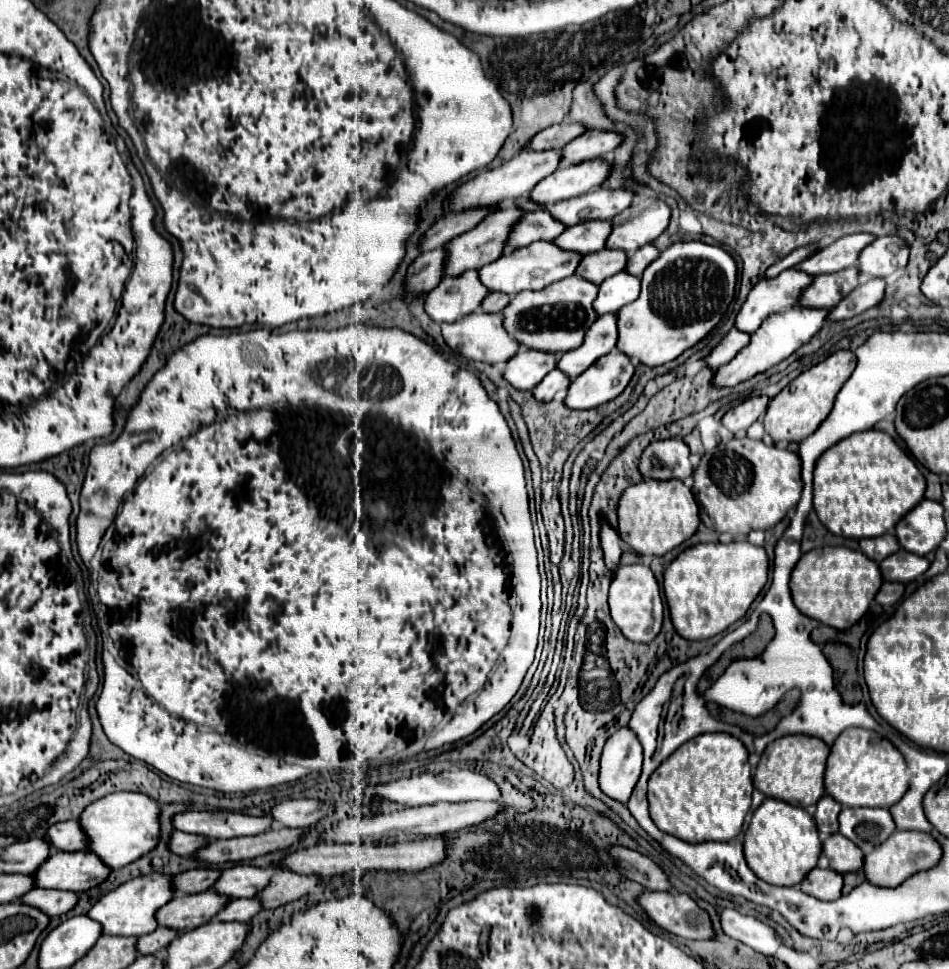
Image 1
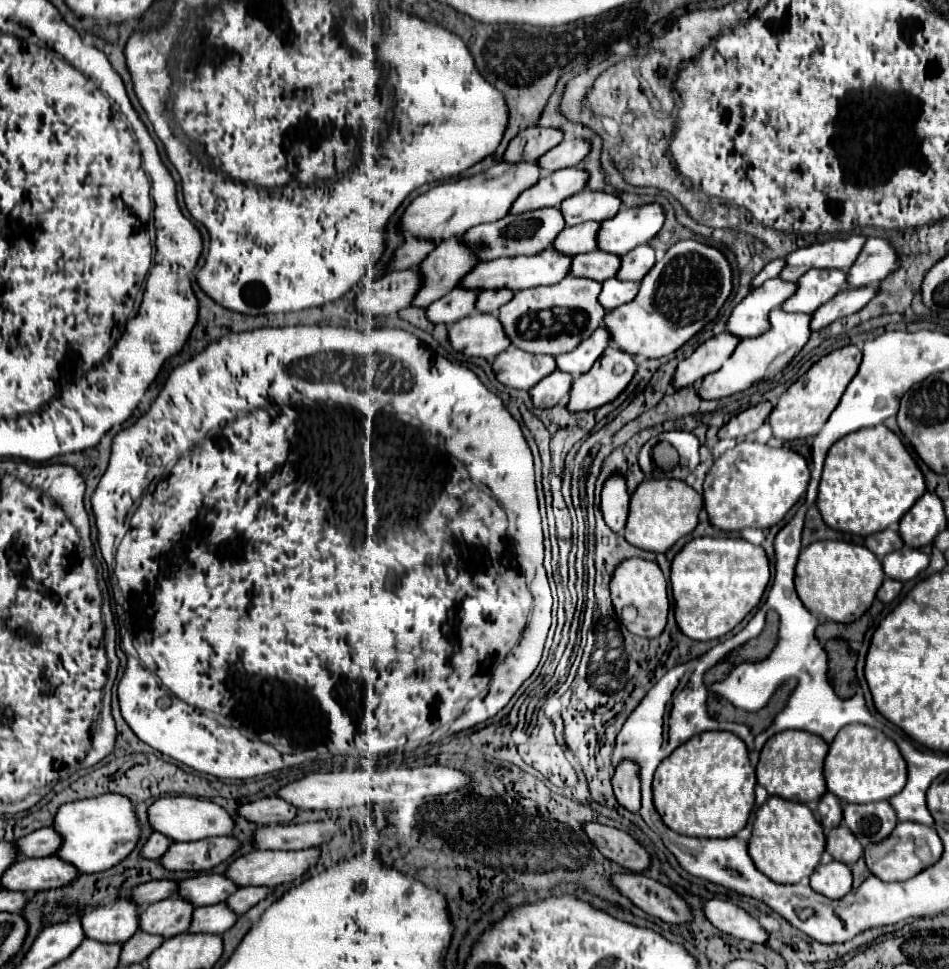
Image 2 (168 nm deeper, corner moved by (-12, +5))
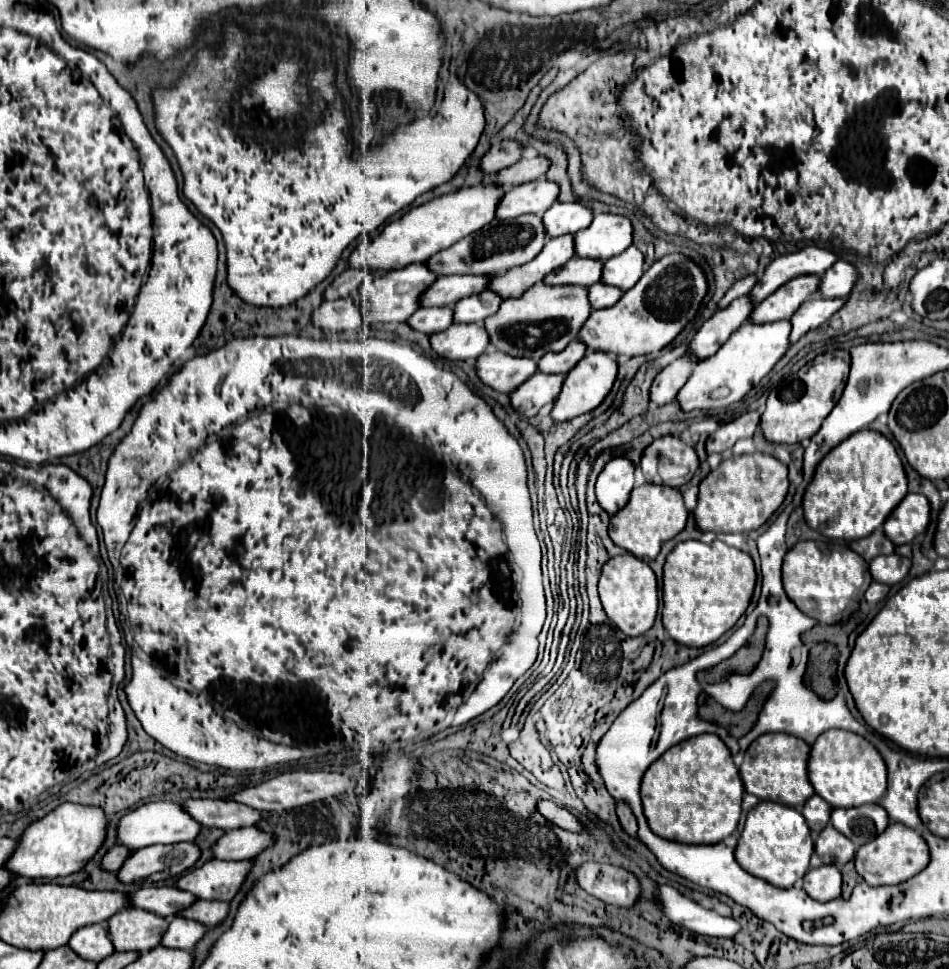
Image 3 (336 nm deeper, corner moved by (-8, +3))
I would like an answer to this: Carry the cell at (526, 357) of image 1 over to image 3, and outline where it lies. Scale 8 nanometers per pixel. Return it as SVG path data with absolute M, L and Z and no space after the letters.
M499 350L481 354L477 358L475 370L481 382L503 394L515 392L523 382L527 382L535 372L539 372L535 360L515 358Z

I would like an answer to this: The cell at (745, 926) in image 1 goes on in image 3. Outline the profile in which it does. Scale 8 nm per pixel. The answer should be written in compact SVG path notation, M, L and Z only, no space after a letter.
M659 886L659 902L663 906L665 916L673 924L683 926L695 934L733 938L741 930L741 924L737 920L725 918L715 910L703 908L695 900L683 896L673 886Z

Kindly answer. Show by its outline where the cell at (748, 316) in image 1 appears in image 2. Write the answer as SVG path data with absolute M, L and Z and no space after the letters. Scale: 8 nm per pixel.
M781 278L767 280L763 286L751 290L731 312L725 328L737 338L755 338L769 328L767 314L779 308L797 286L793 282L783 282Z

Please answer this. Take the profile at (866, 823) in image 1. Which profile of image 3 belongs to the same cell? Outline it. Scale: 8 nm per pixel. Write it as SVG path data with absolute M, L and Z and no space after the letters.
M863 804L847 810L835 808L831 812L831 824L855 846L863 846L887 828L889 816L879 804Z

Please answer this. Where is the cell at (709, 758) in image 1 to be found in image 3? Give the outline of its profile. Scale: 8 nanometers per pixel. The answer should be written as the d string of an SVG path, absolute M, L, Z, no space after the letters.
M699 734L669 748L643 776L641 798L649 828L685 844L715 844L737 830L743 802L743 780L725 742L715 734Z

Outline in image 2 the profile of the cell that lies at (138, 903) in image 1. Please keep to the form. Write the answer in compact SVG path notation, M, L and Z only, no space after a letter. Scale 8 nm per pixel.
M129 898L105 902L81 916L85 936L105 944L123 944L139 928L139 912Z

